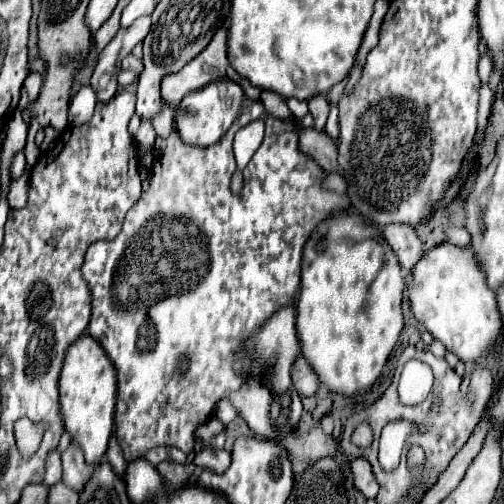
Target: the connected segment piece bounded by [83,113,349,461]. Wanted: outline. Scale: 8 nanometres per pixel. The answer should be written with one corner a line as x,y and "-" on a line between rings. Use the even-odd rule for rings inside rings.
265,113
261,115
261,119
265,119
265,137
263,137
261,147
255,151
253,159
249,161
249,165
243,171
245,187
239,197
235,197
229,189
231,175
237,169
233,151
223,151
223,147
219,147
219,141
205,149
185,145
179,139
179,133
171,131
171,135
167,137
167,145
161,149
161,153
157,153
157,157
153,161
151,187
141,195
141,199
127,213
121,233
115,239
111,239
107,245
103,245
103,241
95,241
87,249
85,263
83,263
83,277
89,283
91,293
93,293
93,315
89,321
89,333
101,343
101,347
105,349
105,353
109,355
111,363
117,369
119,389
117,389
117,407
115,407
115,435
119,439
119,445
123,447
127,461
135,461
137,457
143,457
149,449
161,447
161,445
179,447
185,453
193,451
197,425
213,415
217,403
221,399
225,399
227,393
239,391
239,387
245,383
245,377
241,373
237,373
233,367
233,359
239,353
241,345
251,335
255,335
275,311
279,311
281,307
291,305
295,301
295,295
301,285
303,247
305,247
311,231
319,225
319,221
327,219
331,213
345,211
349,207
349,199
345,195
335,193
335,191
323,191
321,181
325,177
325,171
319,169
319,165
309,155
303,155
299,151
299,137
297,137
295,125
291,121
273,119
271,115
265,115
-
179,357
187,357
185,371
179,369

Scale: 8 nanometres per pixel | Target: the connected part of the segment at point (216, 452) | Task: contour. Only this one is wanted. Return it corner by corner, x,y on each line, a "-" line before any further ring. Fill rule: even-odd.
203,449
201,453
195,455
193,463
201,469
211,469
215,473
223,473
231,463
231,455
225,449

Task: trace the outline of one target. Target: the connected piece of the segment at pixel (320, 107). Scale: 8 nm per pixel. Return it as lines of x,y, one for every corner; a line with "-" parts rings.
317,95
317,97
313,97
309,101
309,113
315,119
315,129
317,131
323,131
325,121
327,121
327,115
329,115
329,103
327,103
325,95

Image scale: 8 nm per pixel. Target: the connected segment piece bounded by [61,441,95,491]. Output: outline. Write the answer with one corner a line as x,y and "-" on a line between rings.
75,441
67,447
67,451
61,455
61,459
63,459
63,483
75,491
81,491
85,487
85,483
91,479
95,467
85,463
83,451
79,449
79,445

